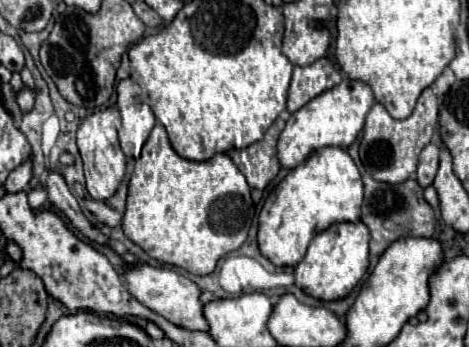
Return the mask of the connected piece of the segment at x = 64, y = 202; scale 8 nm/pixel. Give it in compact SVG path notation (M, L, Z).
M48 173L48 195L52 199L52 203L56 205L56 209L60 209L68 221L82 233L86 235L90 241L96 241L100 245L110 245L110 239L98 229L94 227L82 213L82 209L76 203L76 197L70 193L70 189L66 187L66 181L62 179L62 175L58 173Z

